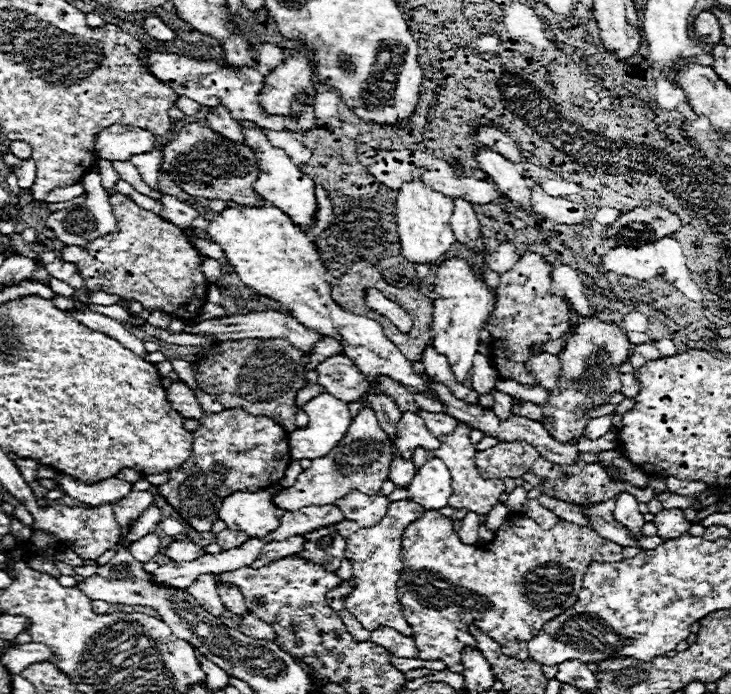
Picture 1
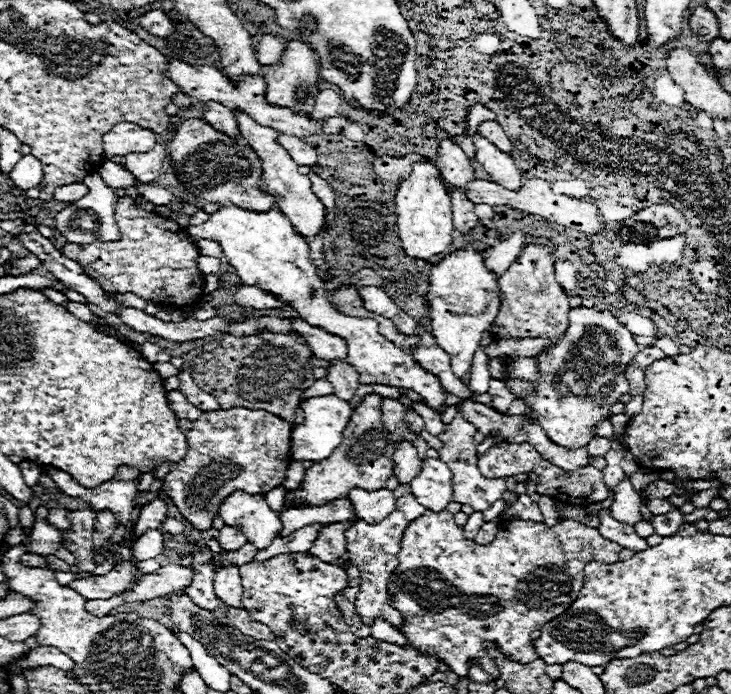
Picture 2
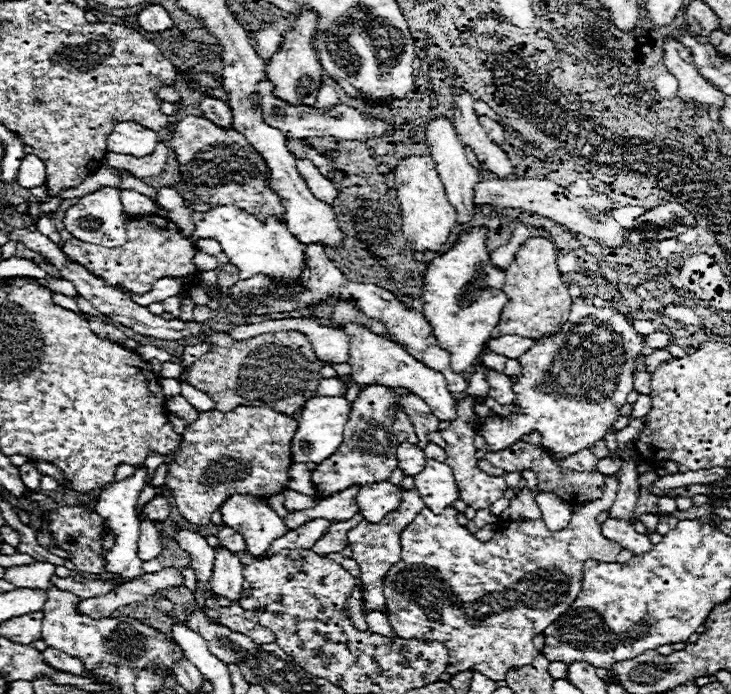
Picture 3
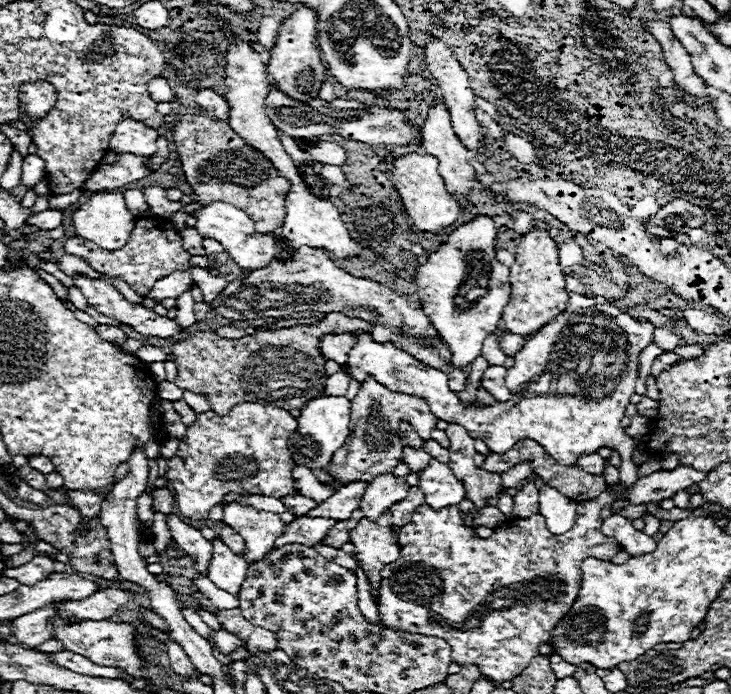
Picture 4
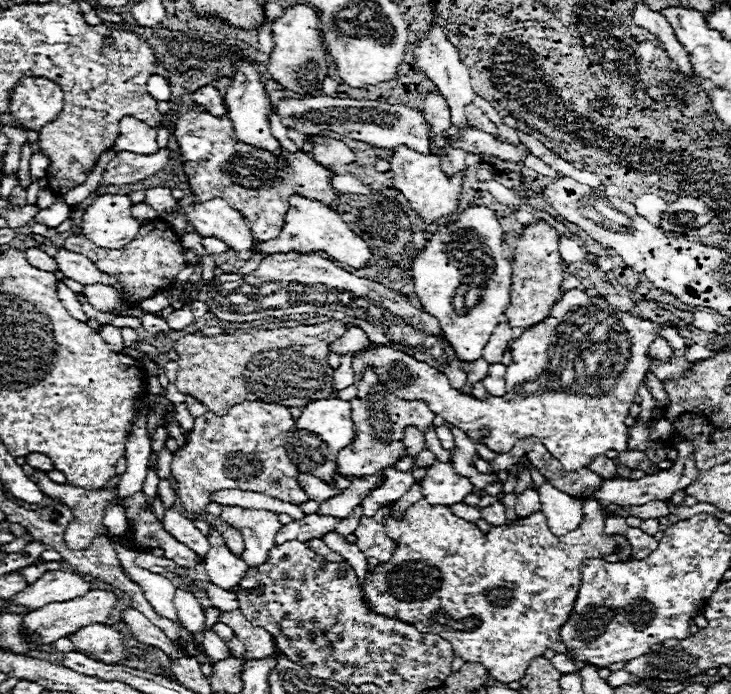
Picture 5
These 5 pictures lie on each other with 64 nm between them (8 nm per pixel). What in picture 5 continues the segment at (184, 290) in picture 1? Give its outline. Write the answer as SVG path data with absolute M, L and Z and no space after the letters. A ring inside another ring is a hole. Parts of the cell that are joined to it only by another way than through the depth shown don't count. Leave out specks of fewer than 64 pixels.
M152 220L148 224L142 224L138 236L122 250L100 248L82 234L66 238L64 248L70 252L80 252L80 254L88 256L100 272L106 272L110 276L122 274L120 284L124 286L124 290L132 298L132 302L140 302L140 300L154 296L156 288L158 288L156 284L170 284L170 280L186 266L186 260L180 254L178 236L172 232L172 228L164 220Z

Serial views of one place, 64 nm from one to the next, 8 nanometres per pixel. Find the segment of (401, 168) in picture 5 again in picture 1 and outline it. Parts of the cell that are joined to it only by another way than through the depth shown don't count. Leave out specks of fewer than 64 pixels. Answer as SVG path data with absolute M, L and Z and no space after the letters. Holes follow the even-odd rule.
M416 170L416 176L412 182L404 182L398 190L396 198L396 222L398 222L398 236L402 244L402 256L408 262L414 264L432 264L436 258L446 254L450 246L456 242L452 228L450 228L450 216L454 212L454 204L448 196L442 192L432 190L430 186L424 186L420 180L422 170Z

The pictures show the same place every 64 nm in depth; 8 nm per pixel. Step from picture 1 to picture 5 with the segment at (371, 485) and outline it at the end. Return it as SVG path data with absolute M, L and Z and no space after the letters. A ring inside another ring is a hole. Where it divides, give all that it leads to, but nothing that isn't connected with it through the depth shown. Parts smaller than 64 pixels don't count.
M364 368L362 378L356 382L358 394L352 398L352 420L356 426L354 442L348 444L346 450L338 452L338 470L342 476L374 476L382 468L392 466L404 450L404 428L416 426L426 432L432 426L434 412L422 400L402 400L392 396L384 384L380 384L376 372L372 368Z

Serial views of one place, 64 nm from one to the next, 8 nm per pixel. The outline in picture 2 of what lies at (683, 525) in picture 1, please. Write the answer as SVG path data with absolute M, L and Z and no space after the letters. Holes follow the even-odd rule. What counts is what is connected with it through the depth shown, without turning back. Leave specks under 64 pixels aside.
M678 509L666 514L656 515L651 521L655 533L662 537L674 535L683 522L683 514Z

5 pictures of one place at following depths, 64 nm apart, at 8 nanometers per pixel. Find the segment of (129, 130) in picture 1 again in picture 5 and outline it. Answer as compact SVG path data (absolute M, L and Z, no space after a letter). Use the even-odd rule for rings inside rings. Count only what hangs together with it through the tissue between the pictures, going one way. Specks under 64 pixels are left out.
M124 116L120 120L120 136L114 142L114 150L134 152L134 154L152 154L158 150L156 128L136 120L132 116Z

